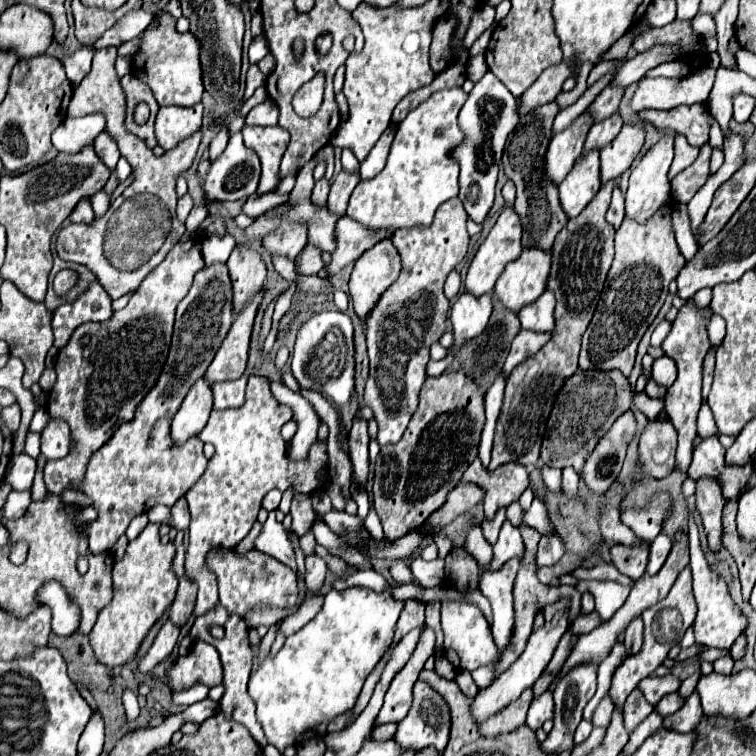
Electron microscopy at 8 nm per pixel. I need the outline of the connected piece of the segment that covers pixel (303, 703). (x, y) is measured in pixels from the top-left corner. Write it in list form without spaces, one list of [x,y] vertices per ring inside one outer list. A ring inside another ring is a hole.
[[[360,586],[346,588],[342,592],[330,590],[326,594],[322,610],[302,630],[288,636],[276,658],[266,658],[249,678],[248,696],[256,702],[256,718],[264,728],[268,744],[274,744],[280,752],[284,752],[288,746],[302,740],[322,738],[328,724],[356,704],[366,676],[392,642],[402,606],[404,602],[394,600],[388,592],[380,594]]]

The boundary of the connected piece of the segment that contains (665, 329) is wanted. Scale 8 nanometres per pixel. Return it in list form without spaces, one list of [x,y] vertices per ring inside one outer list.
[[[662,320],[658,326],[656,326],[654,332],[652,332],[652,346],[658,346],[658,344],[662,344],[662,340],[668,336],[668,332],[670,332],[670,326],[672,326],[672,322],[670,320]]]

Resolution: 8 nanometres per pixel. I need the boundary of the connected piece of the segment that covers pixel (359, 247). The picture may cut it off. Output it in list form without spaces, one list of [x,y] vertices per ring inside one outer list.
[[[348,216],[340,218],[336,222],[336,248],[332,250],[330,262],[324,266],[324,270],[328,272],[328,276],[340,272],[346,264],[358,260],[370,246],[386,236],[390,236],[390,232],[384,232],[384,236],[372,236],[368,228],[356,224],[354,220],[348,220]]]

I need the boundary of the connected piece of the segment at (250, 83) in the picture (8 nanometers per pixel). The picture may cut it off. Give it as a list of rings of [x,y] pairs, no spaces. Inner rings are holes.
[[[250,66],[250,68],[248,68],[248,74],[246,74],[246,94],[244,94],[244,96],[246,96],[246,98],[252,96],[256,88],[264,86],[264,80],[266,80],[266,76],[258,70],[258,66]]]

